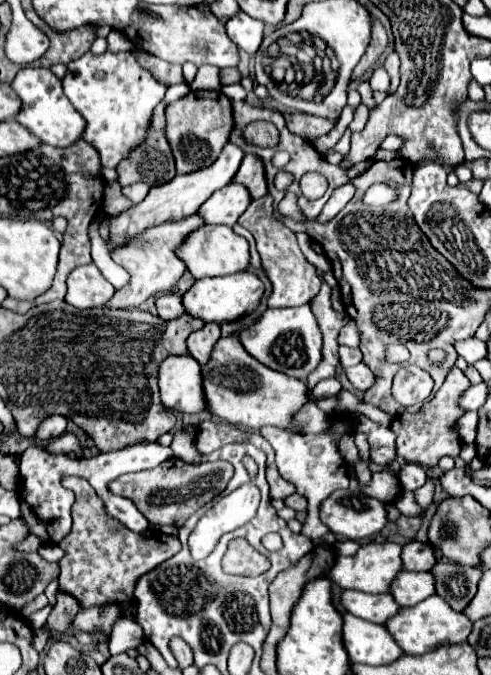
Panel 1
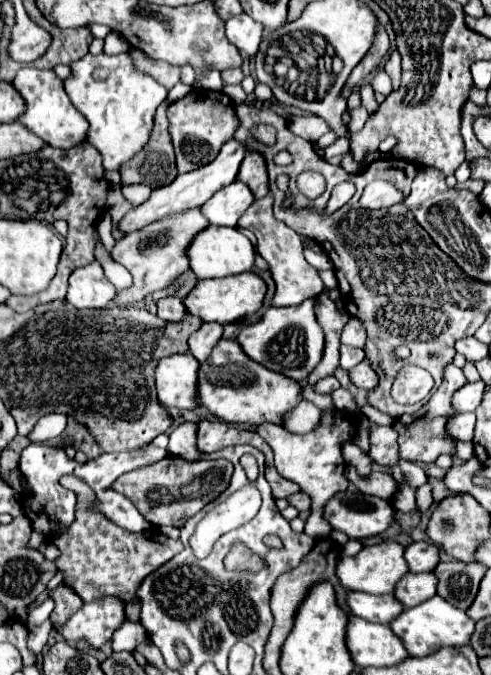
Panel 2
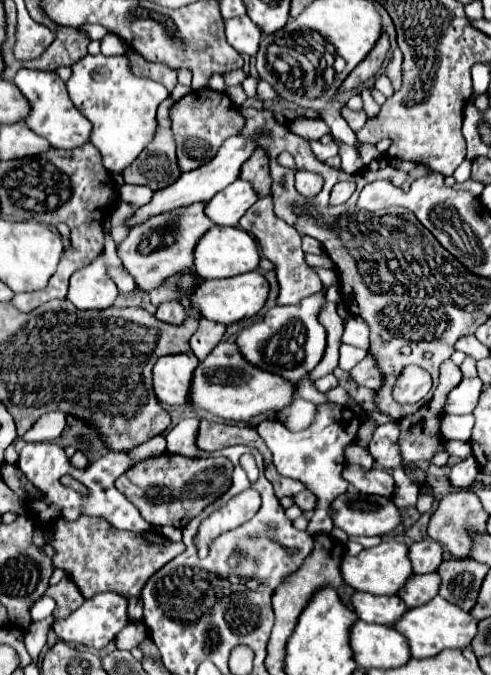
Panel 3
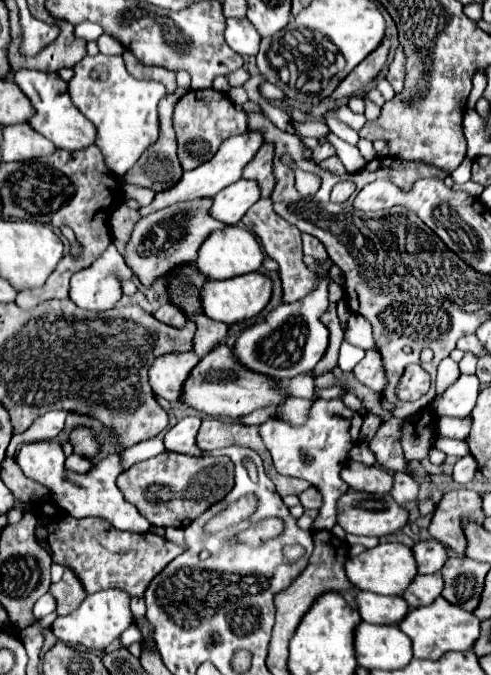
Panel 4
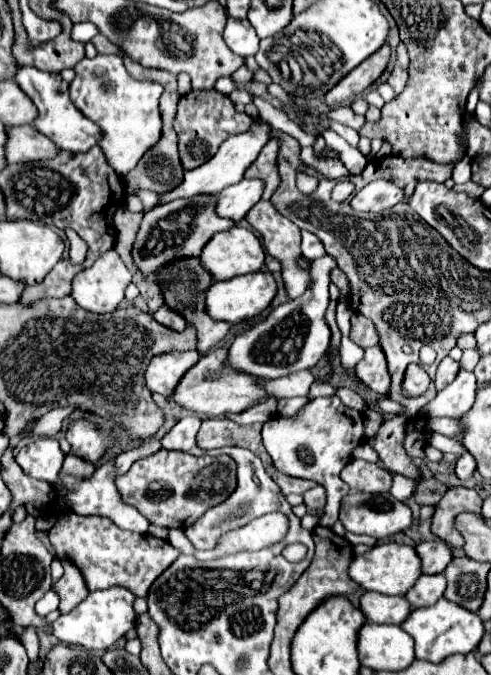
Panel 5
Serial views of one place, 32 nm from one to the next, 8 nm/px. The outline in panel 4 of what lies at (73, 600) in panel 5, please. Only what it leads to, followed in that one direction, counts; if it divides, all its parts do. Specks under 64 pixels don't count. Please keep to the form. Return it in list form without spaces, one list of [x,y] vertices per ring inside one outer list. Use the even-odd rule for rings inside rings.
[[[64,568],[64,576],[60,582],[50,586],[50,592],[56,596],[58,600],[58,614],[70,614],[76,606],[80,606],[80,602],[86,598],[86,590],[82,586],[82,582],[78,580],[78,576],[74,574],[74,570]]]

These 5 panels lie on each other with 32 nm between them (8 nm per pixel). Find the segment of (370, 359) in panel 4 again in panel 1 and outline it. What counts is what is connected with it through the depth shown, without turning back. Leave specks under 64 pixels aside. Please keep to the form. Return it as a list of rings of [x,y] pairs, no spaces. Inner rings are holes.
[[[360,362],[358,366],[352,366],[352,368],[348,368],[346,370],[346,376],[348,376],[348,380],[358,388],[358,390],[368,390],[372,384],[374,384],[374,374],[372,374],[372,370],[364,364],[364,362]]]

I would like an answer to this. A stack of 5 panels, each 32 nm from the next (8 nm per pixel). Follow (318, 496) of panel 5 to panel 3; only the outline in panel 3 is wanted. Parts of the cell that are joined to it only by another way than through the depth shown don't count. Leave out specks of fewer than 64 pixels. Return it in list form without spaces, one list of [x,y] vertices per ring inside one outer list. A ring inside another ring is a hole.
[[[302,490],[300,494],[294,496],[294,500],[296,500],[296,504],[298,504],[304,512],[316,508],[316,496],[314,496],[310,490]]]

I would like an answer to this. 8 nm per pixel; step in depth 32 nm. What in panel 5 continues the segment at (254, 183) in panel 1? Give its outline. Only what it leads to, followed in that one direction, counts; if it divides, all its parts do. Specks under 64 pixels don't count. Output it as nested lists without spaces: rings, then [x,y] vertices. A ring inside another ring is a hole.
[[[272,138],[264,150],[260,152],[260,156],[256,158],[256,162],[246,170],[246,178],[260,178],[266,182],[266,188],[264,188],[264,194],[262,198],[264,200],[270,200],[272,194],[276,192],[278,184],[280,184],[280,174],[278,174],[278,150],[280,150],[280,142],[278,138]]]

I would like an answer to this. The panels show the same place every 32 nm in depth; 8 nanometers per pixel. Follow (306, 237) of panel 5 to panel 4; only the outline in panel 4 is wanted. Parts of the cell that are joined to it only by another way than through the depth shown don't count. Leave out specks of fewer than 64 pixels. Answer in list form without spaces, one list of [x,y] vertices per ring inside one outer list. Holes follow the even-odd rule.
[[[302,234],[302,250],[304,255],[313,256],[319,260],[328,258],[328,254],[323,244],[314,236]]]

